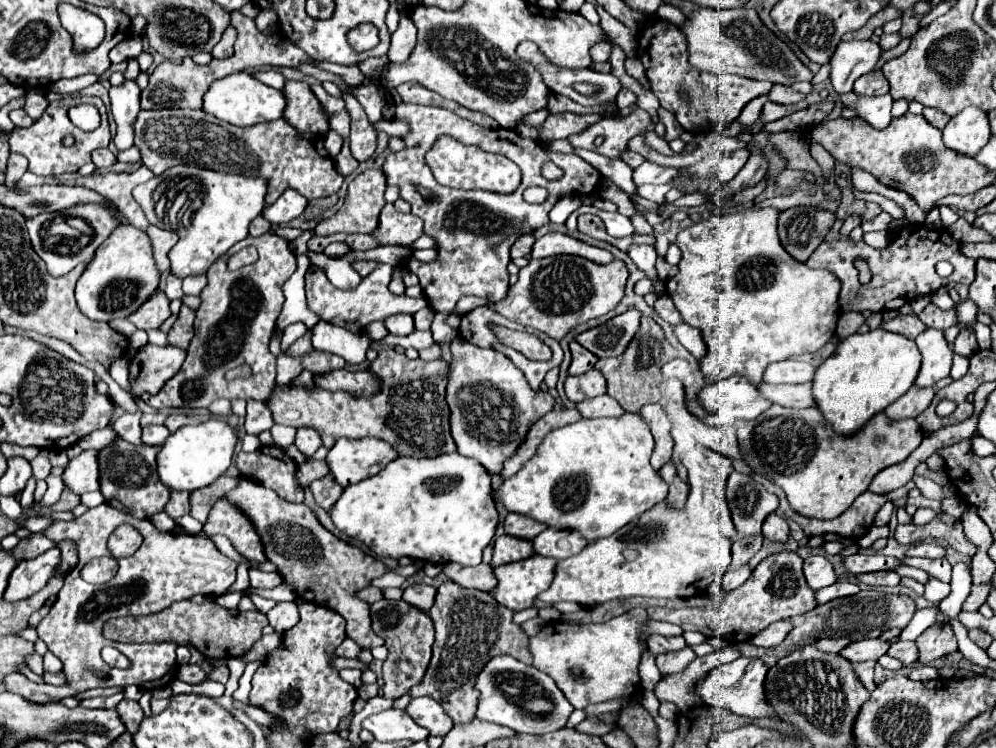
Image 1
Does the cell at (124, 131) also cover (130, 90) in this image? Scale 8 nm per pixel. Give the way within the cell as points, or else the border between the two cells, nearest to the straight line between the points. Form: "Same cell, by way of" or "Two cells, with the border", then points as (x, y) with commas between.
Same cell, by way of (123, 119)

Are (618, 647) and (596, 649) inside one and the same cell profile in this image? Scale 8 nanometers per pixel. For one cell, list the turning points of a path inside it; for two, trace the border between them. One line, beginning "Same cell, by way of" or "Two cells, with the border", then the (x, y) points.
Same cell, by way of (607, 643)

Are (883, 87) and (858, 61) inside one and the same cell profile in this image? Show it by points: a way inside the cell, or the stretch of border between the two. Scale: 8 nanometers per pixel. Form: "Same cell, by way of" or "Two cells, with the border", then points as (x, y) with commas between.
Two cells, with the border (853, 92), (855, 81), (858, 78), (861, 78), (863, 75), (865, 75), (865, 73), (869, 73), (869, 71), (874, 71)

